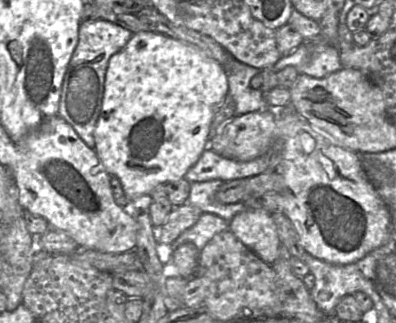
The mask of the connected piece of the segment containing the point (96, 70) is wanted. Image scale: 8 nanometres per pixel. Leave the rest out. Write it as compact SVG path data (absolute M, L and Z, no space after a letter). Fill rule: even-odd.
M98 19L92 22L81 22L78 31L78 43L64 74L58 115L72 126L85 144L95 149L94 131L99 118L105 88L105 76L110 58L119 52L130 40L133 33L115 23Z

